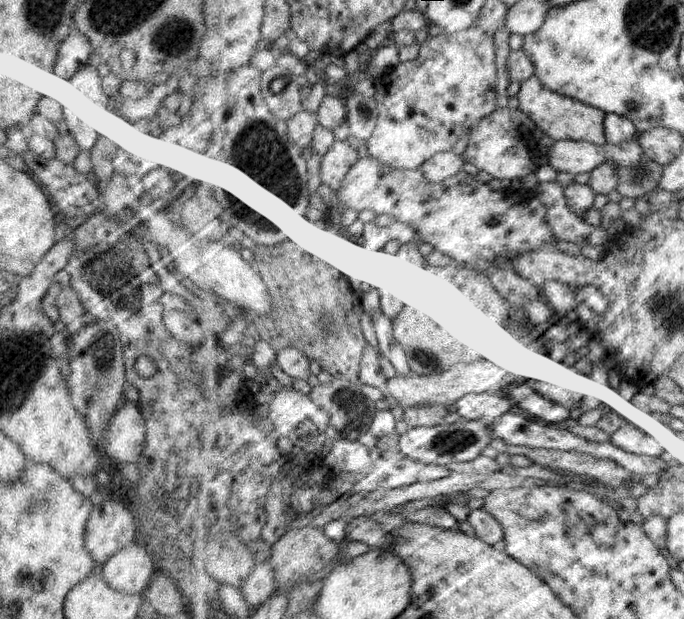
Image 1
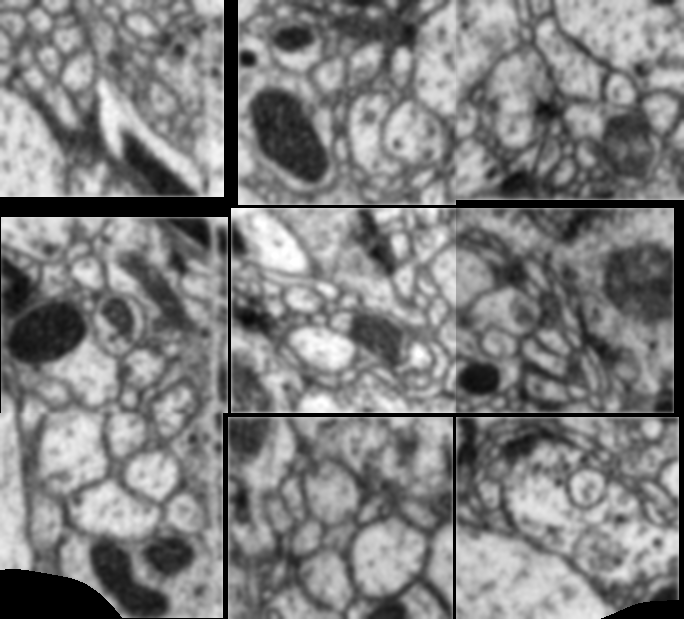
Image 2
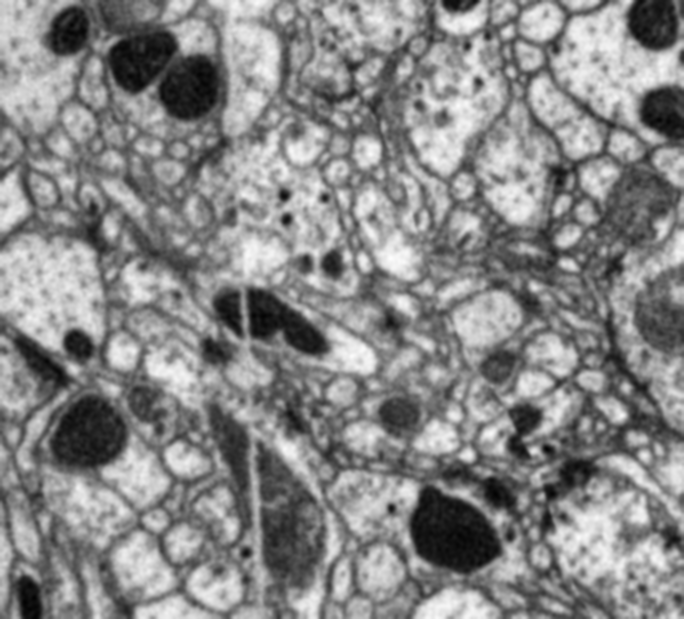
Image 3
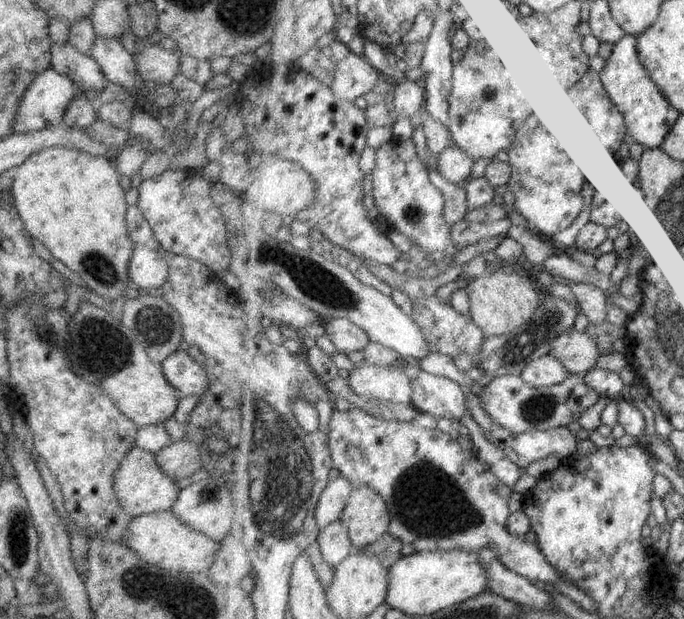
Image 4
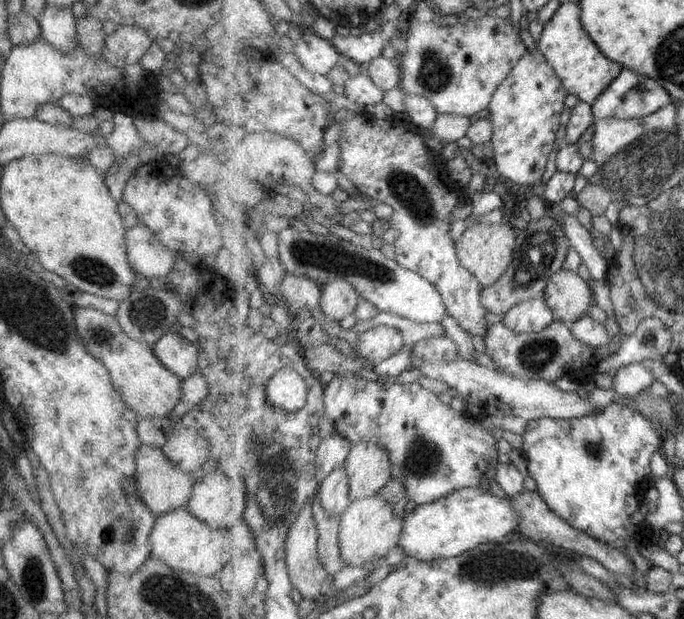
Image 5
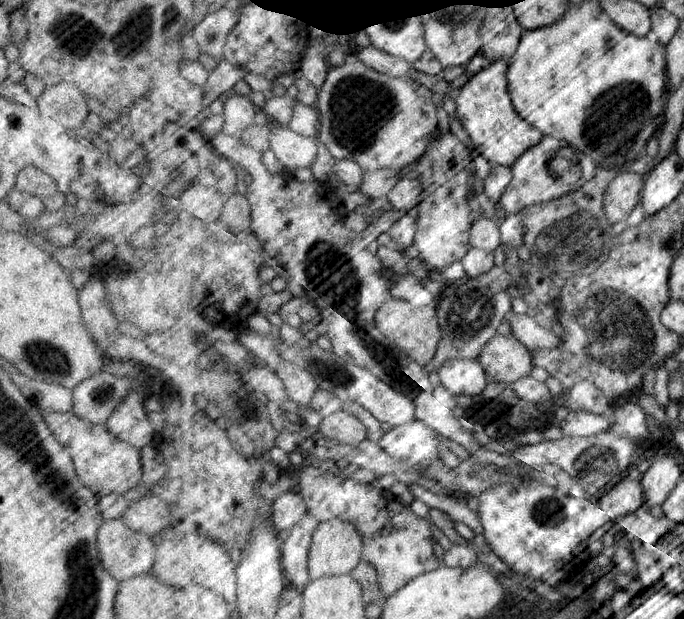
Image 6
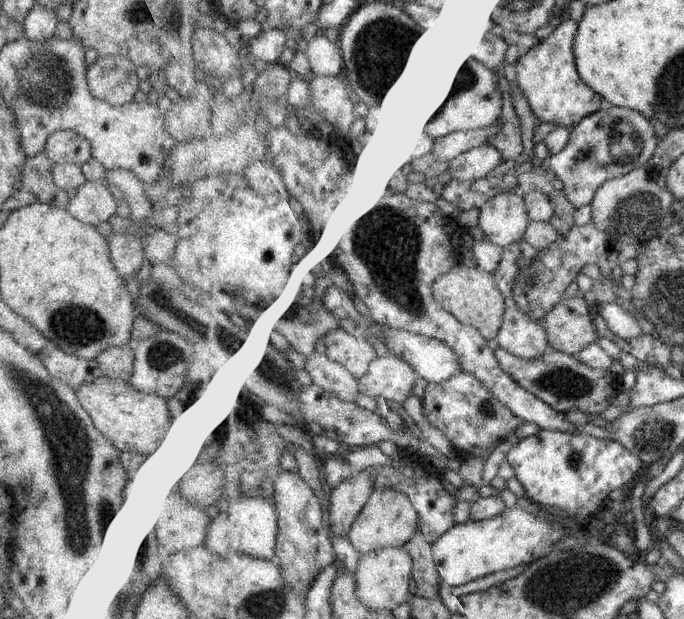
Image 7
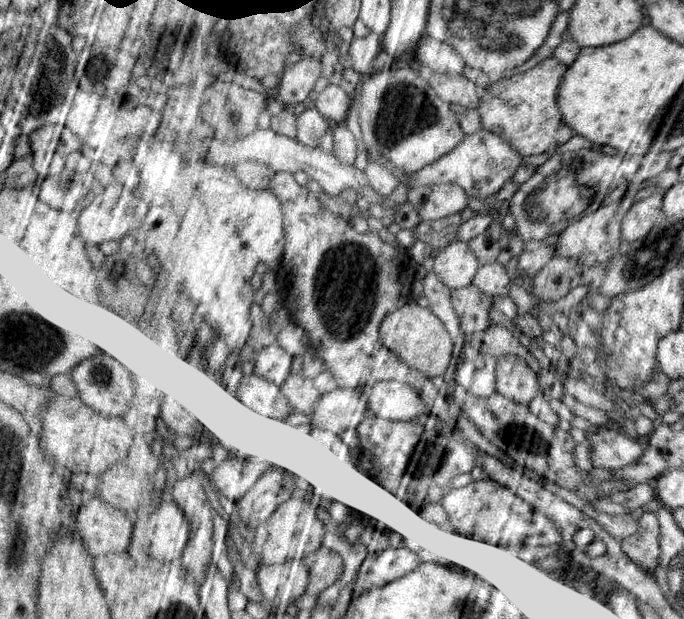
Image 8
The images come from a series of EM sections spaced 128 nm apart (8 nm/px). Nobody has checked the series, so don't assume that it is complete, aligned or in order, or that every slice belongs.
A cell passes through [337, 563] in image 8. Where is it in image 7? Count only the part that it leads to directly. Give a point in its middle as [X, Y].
[426, 572]

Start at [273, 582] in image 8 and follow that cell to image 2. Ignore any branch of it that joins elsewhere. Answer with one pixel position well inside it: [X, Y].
[329, 580]

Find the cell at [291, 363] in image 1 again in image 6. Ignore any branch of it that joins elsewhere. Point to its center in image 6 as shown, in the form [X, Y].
[302, 383]

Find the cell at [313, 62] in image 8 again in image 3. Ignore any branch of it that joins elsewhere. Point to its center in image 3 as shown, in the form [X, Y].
[309, 138]

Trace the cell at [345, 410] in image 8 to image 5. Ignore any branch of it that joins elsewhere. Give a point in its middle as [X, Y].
[378, 344]

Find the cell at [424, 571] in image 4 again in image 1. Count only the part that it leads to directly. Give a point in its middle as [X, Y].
[366, 592]

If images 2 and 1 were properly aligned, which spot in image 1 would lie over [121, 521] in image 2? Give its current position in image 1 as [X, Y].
[119, 610]

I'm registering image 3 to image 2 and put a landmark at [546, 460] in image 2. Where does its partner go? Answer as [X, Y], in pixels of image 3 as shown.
[583, 505]

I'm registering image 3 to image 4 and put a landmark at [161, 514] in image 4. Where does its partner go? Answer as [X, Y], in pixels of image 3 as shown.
[183, 591]

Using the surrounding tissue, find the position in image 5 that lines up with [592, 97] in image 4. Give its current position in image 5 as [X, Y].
[535, 72]

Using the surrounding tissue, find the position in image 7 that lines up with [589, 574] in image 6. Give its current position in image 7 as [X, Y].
[614, 523]

